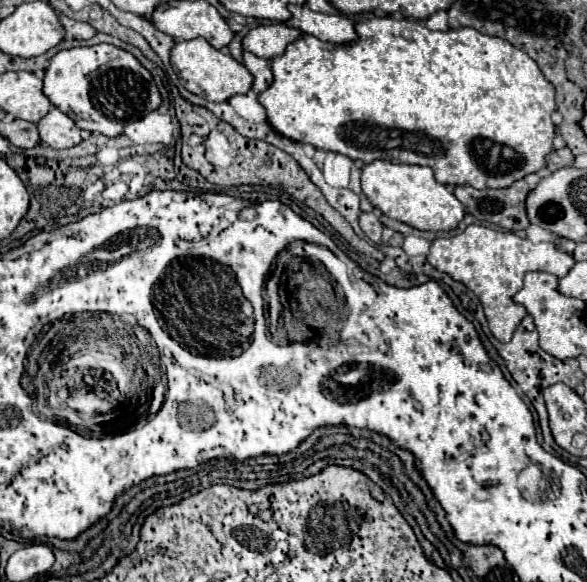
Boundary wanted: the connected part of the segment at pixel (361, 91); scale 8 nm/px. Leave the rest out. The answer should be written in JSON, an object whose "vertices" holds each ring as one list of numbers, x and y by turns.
{"vertices":[[372,18,366,22,358,22,356,32,358,32,356,42,340,44,340,46,328,44,328,42,322,42,310,34,304,34,302,38,292,42,282,56,276,56,270,62,272,72,274,72,274,82,270,84,268,90,264,90,258,96,258,100,266,108,268,120,276,132,280,132,282,136,286,136,294,142,312,144,314,148,320,148,320,150,346,154,352,160,362,160,366,164,370,164,374,160,388,160,388,162,396,162,396,164,430,166,434,170,436,180,446,186,470,184,474,188,508,188,516,180,522,180,528,174,534,174,534,172,546,168,546,156,554,150,554,136,556,136,556,126,550,120,552,112,556,110,556,100,554,100,556,90,544,78,538,64,524,50,512,46,504,38,488,36,488,34,482,34,474,28,436,32,436,30,428,30,424,26,424,22,408,20,408,18,402,18,402,20]]}

